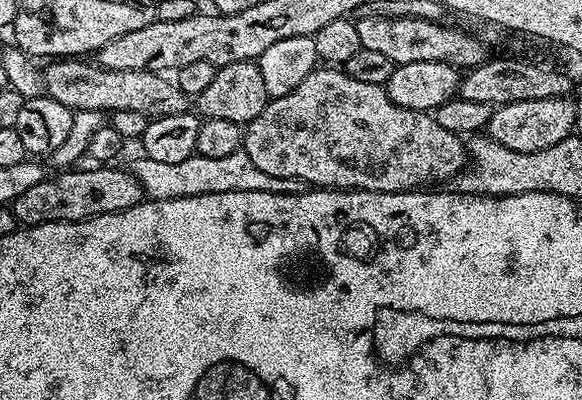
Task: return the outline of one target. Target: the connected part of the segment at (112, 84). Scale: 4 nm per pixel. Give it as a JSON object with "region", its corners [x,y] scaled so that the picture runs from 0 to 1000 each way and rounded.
{"region":[[[91,148],[76,165],[82,240],[127,278],[246,278],[258,298],[308,288],[326,270],[326,245],[289,190],[253,178],[191,178],[165,160],[144,163],[139,148]]]}

